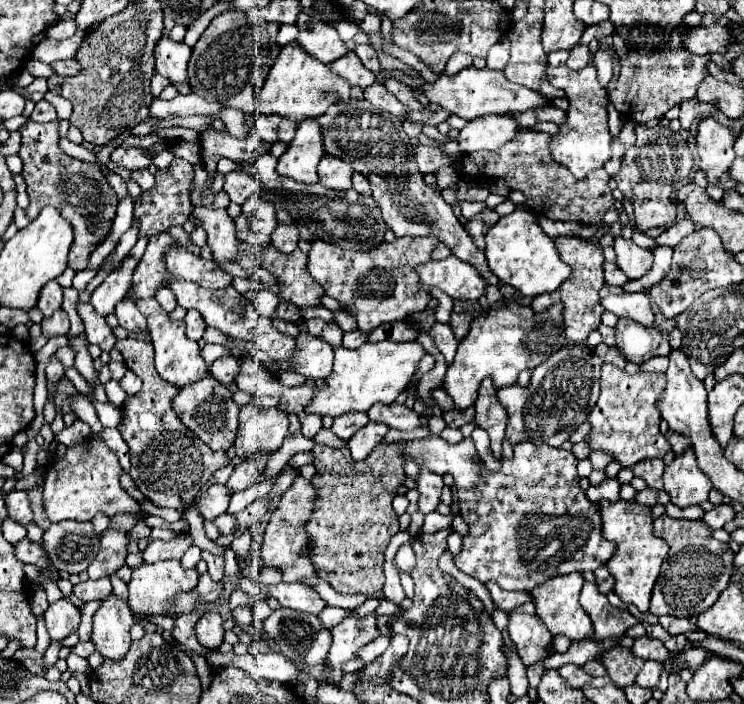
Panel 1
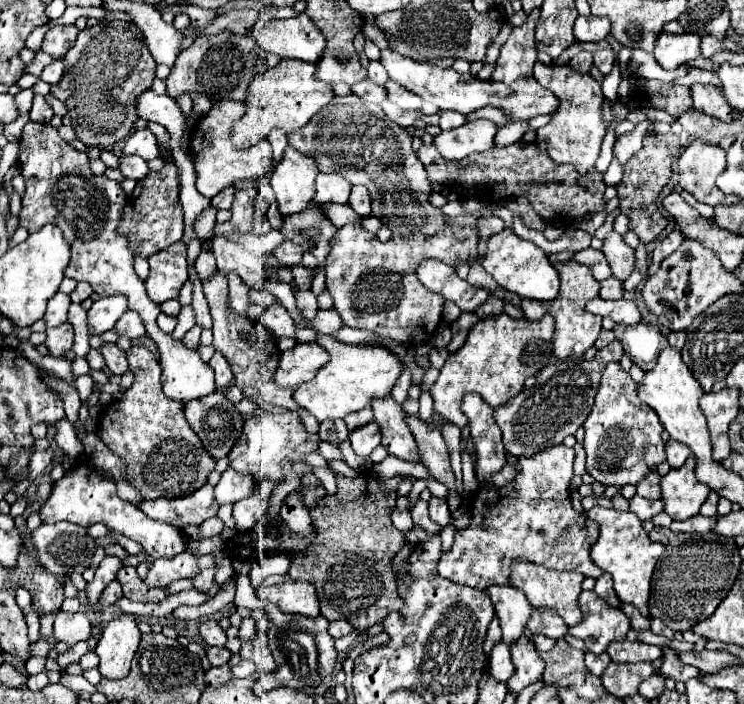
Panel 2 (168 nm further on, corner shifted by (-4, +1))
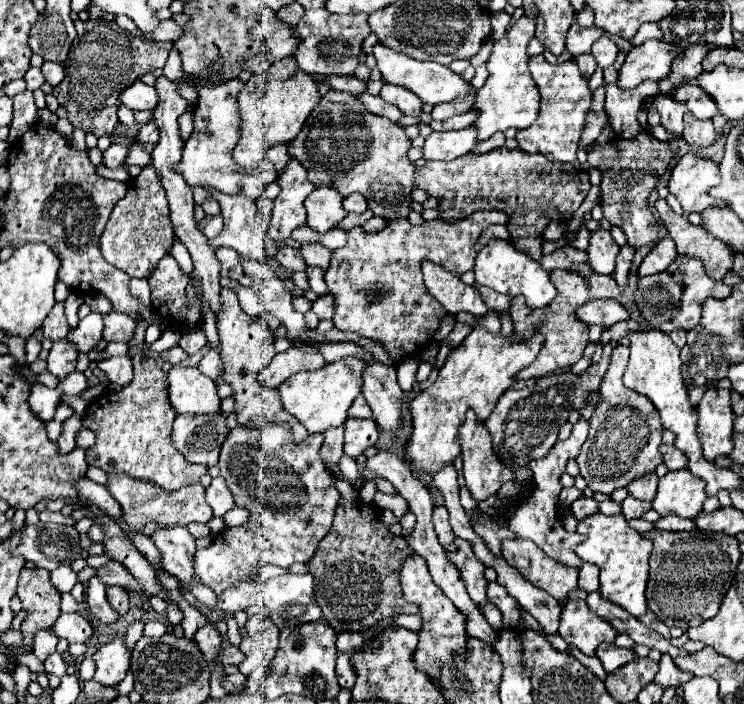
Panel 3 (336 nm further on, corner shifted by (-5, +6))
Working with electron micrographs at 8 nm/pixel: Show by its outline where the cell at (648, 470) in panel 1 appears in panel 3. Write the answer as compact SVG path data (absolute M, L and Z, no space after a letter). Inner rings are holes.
M651 472L651 474L645 474L643 478L637 478L633 480L629 486L627 486L627 492L637 498L637 500L647 500L651 502L657 494L657 474Z

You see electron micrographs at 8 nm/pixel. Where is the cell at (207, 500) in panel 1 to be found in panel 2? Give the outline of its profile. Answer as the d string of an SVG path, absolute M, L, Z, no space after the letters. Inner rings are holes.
M206 485L186 497L178 499L154 499L142 501L140 509L150 517L164 521L172 527L200 525L218 513L218 501L214 497L214 485Z

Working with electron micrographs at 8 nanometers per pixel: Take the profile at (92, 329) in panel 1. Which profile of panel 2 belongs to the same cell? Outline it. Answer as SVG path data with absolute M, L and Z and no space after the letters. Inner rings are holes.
M98 341L98 349L102 351L108 369L114 375L122 375L128 369L128 361L126 361L126 353L116 345L116 343L106 343L106 341Z

